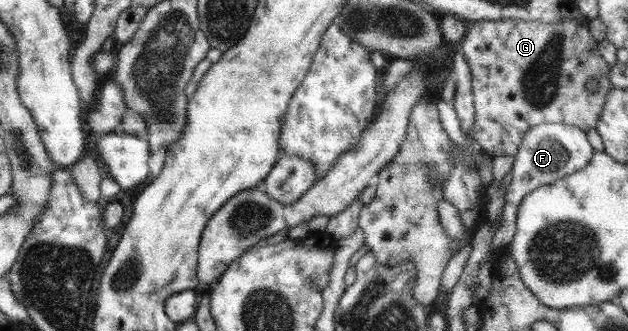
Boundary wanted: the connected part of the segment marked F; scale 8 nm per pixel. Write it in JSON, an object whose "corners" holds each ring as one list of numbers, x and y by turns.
{"corners":[[540,123,536,127,530,128,523,135,522,145,514,156,514,163,510,172,513,177,511,177,511,183,507,185,507,191,505,191,503,222,500,222,498,229,493,232,491,248,499,249,499,247,510,245,513,241,518,209,521,206,521,201,529,193,541,185,564,179,567,175,584,169,594,154,595,150,587,140,586,132,579,127,564,123]]}

